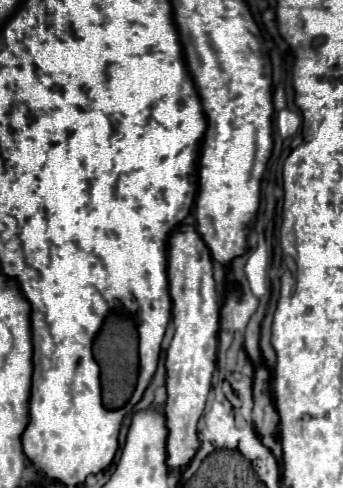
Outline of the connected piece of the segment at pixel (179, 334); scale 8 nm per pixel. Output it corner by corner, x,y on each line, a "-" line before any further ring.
180,226
170,238
168,252
168,282
172,298
172,322
176,326
176,332
166,352
168,398
162,410
168,426
166,464
174,472
186,470
200,448
198,420
204,414
206,398
212,388
212,374
216,370
218,302
210,264
210,252
198,232
192,226

